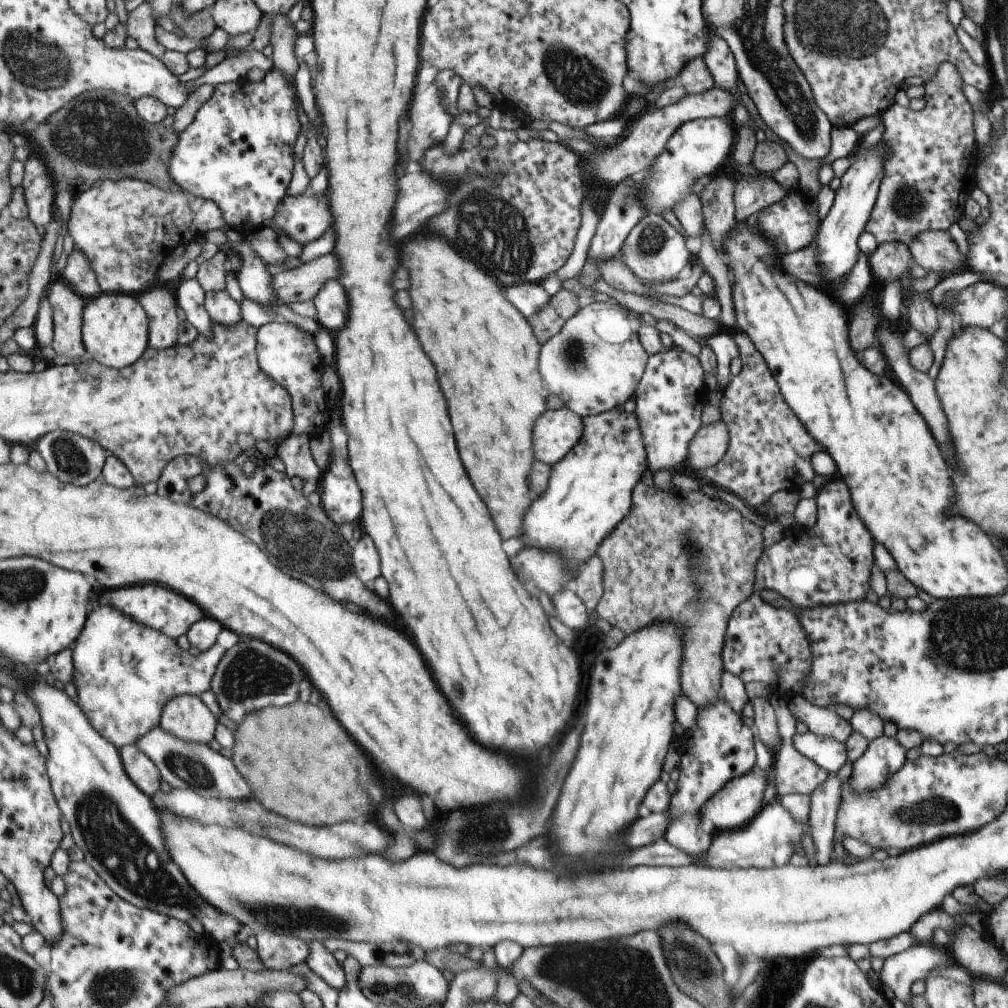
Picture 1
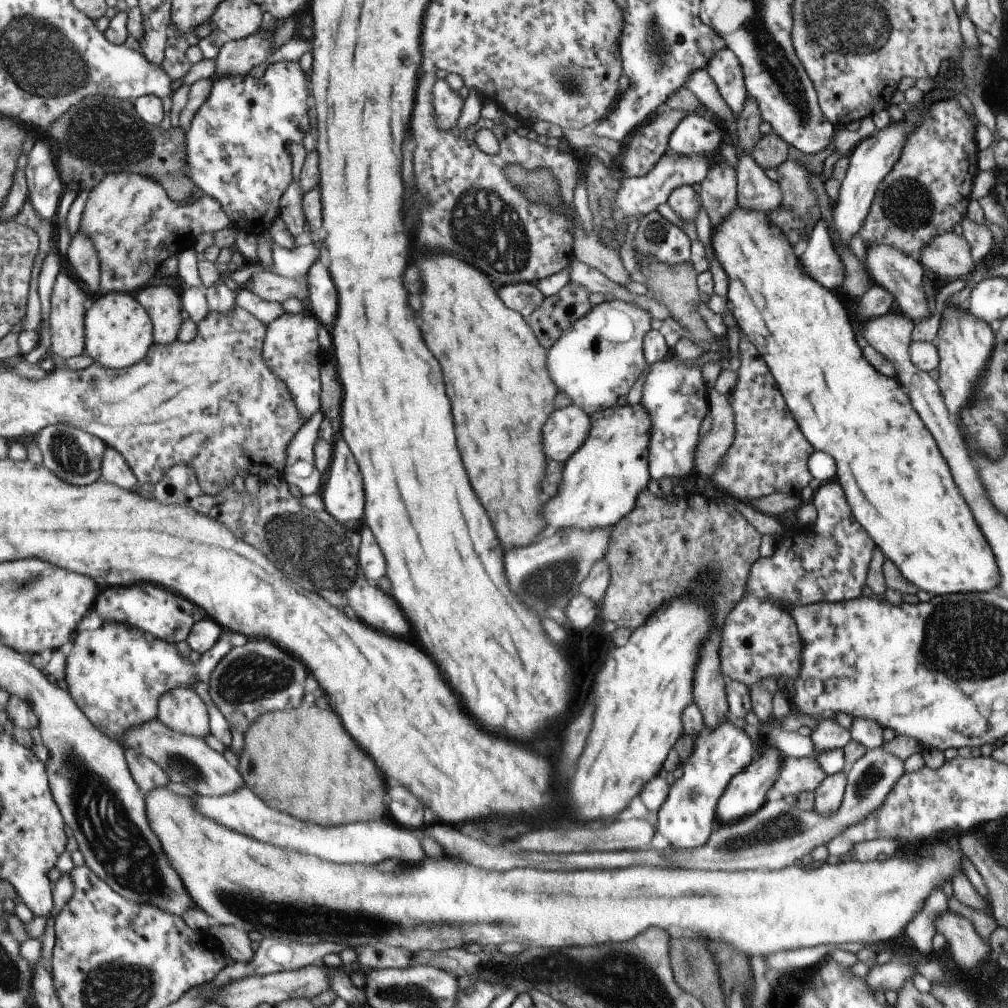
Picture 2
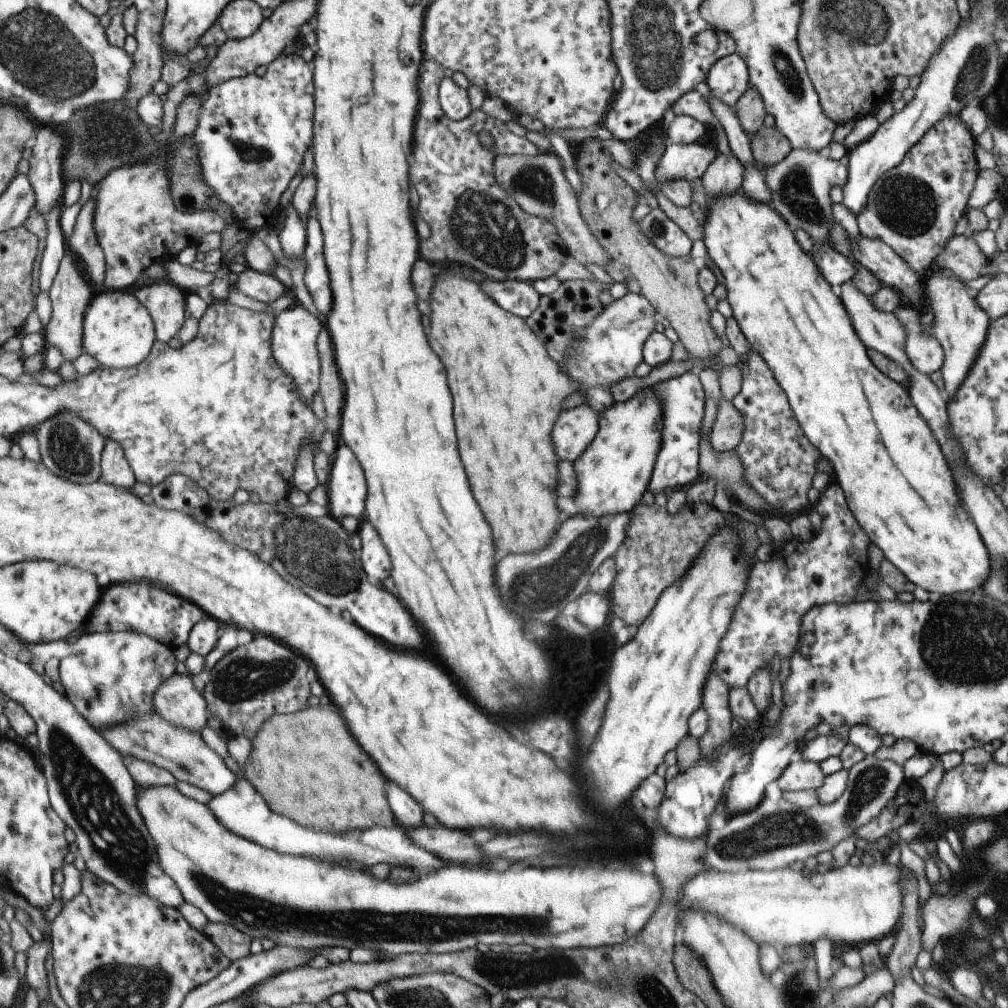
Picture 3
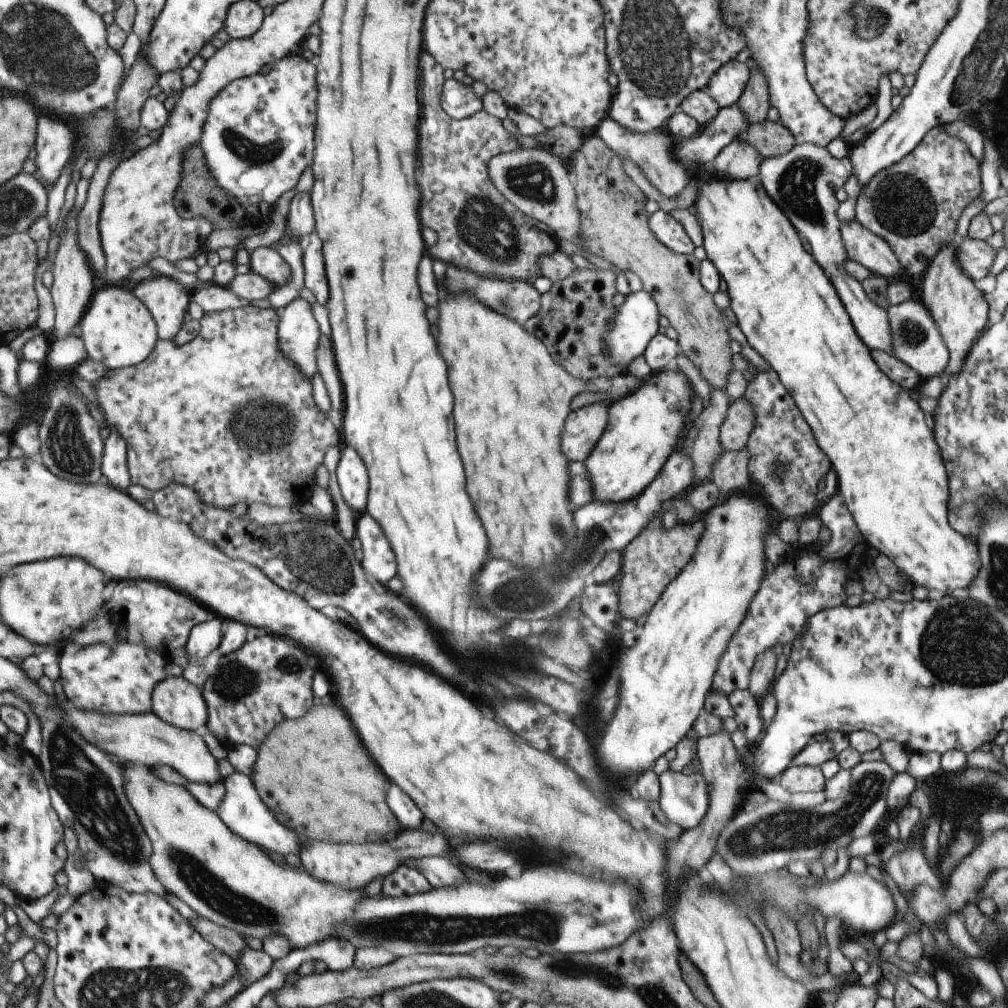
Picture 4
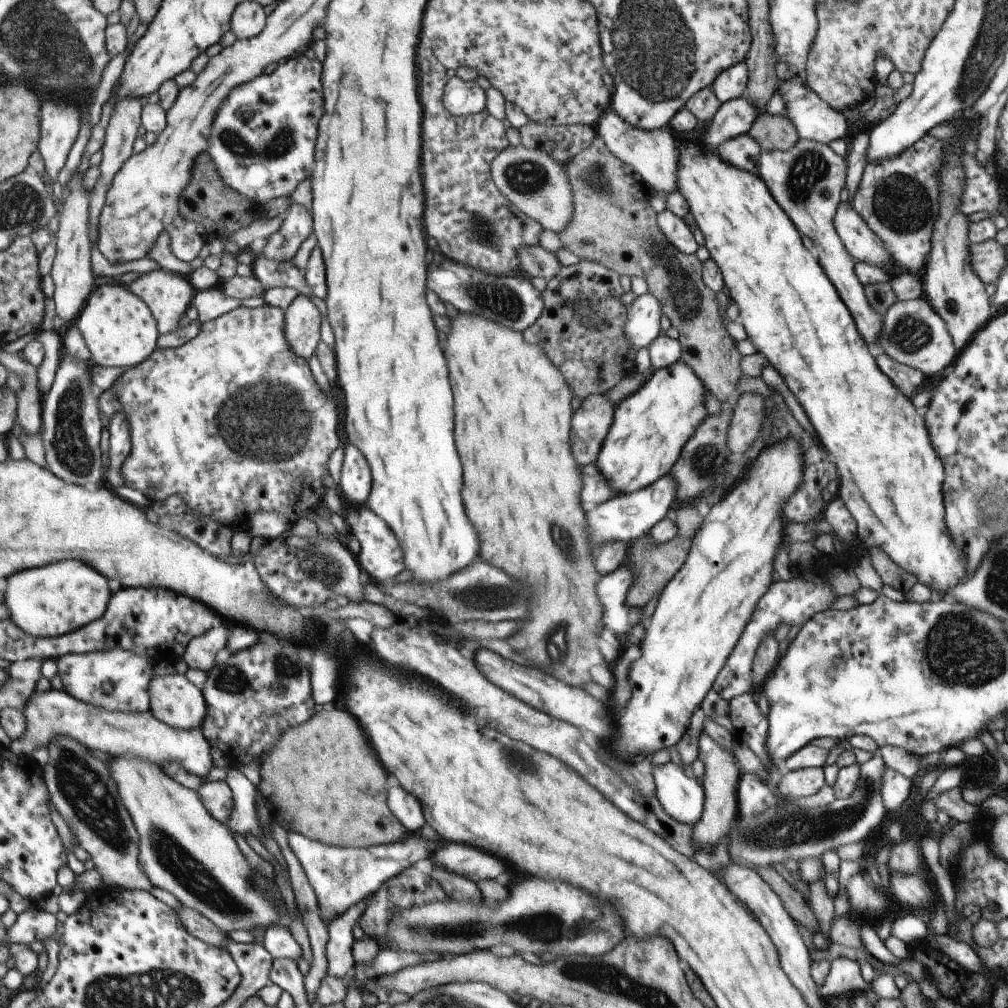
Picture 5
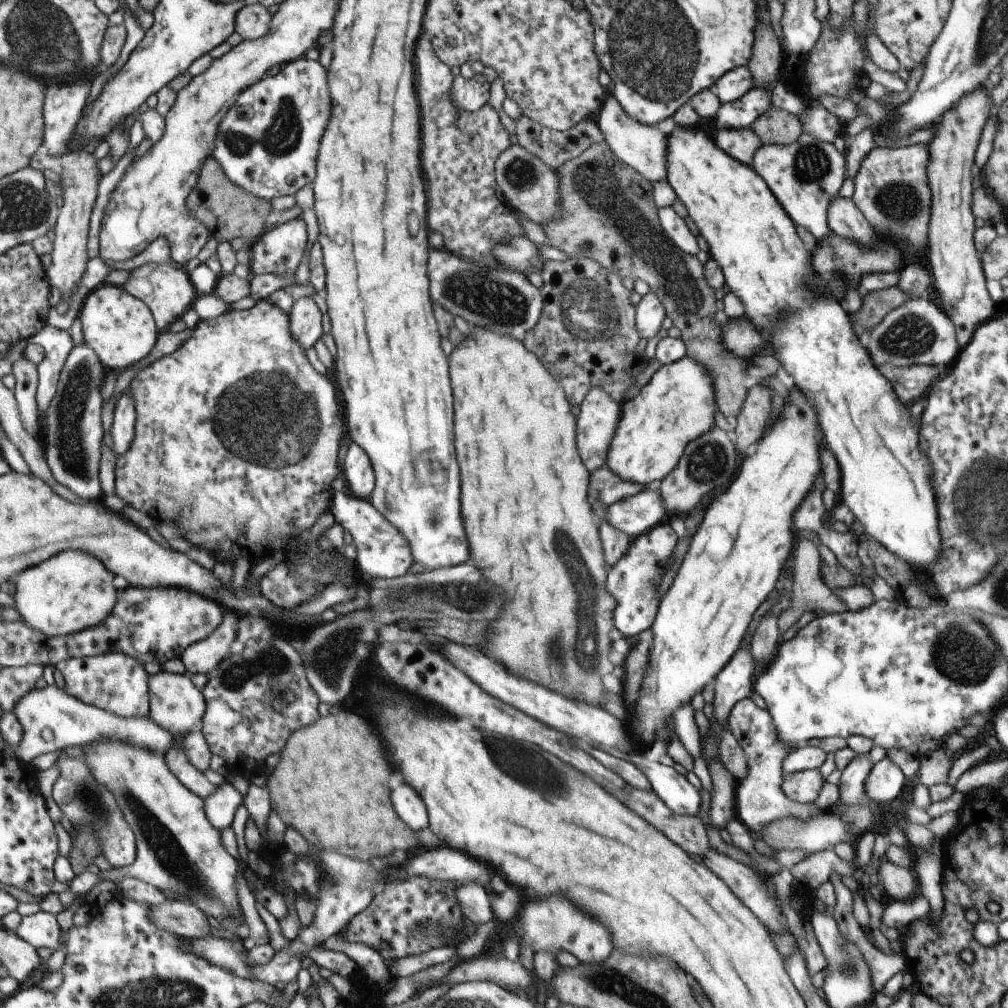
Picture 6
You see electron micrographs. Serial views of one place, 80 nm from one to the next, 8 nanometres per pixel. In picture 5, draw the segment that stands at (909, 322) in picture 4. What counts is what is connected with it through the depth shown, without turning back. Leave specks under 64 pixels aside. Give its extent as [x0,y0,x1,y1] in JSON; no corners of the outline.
[876,297,959,376]

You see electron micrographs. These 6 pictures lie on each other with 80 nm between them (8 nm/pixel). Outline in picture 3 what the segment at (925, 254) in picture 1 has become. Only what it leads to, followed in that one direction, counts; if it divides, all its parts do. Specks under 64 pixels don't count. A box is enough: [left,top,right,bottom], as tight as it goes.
[932,235,988,280]

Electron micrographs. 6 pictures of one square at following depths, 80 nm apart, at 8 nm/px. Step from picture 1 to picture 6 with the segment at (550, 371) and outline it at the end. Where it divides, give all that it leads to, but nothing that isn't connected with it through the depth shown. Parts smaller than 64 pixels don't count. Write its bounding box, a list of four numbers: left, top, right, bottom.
[636,292,666,341]

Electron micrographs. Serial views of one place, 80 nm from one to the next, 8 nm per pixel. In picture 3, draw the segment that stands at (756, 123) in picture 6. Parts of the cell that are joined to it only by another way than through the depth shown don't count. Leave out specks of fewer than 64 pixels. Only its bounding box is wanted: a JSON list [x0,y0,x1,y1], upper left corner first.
[749,126,791,167]

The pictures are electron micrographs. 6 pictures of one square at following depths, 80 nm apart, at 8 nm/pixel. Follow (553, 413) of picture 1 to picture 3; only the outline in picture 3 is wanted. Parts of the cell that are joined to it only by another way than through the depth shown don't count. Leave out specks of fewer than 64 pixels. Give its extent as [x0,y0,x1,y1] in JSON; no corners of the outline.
[557,405,598,460]

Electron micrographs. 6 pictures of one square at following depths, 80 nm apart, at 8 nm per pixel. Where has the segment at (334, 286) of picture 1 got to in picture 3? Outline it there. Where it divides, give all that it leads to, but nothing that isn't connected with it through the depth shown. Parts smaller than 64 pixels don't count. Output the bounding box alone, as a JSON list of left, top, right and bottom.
[305,204,333,318]

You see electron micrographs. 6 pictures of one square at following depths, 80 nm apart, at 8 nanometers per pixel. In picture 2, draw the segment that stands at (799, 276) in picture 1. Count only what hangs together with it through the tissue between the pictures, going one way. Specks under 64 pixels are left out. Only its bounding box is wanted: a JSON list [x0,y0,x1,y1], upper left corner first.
[799,218,844,290]

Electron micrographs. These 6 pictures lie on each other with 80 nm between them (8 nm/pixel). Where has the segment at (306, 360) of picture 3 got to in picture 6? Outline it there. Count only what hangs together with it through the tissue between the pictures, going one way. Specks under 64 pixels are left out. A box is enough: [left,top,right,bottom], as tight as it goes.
[290,297,323,350]

